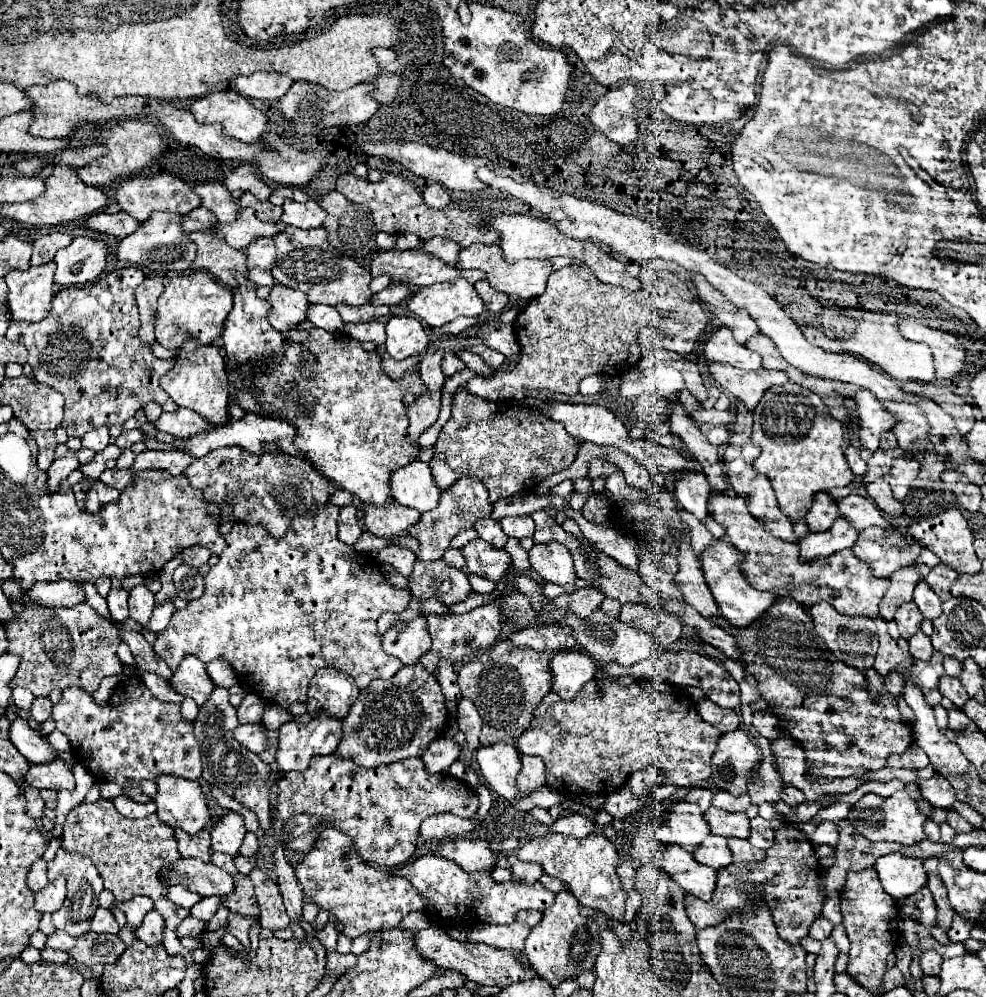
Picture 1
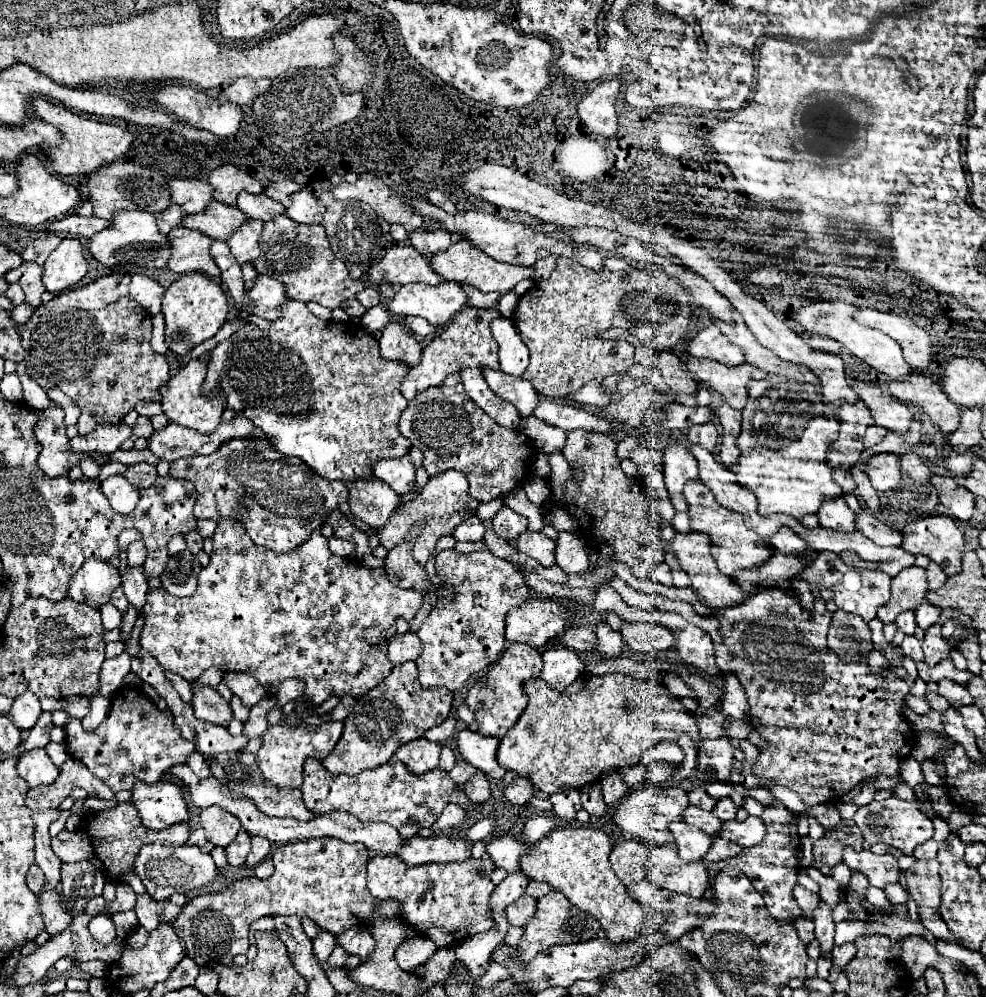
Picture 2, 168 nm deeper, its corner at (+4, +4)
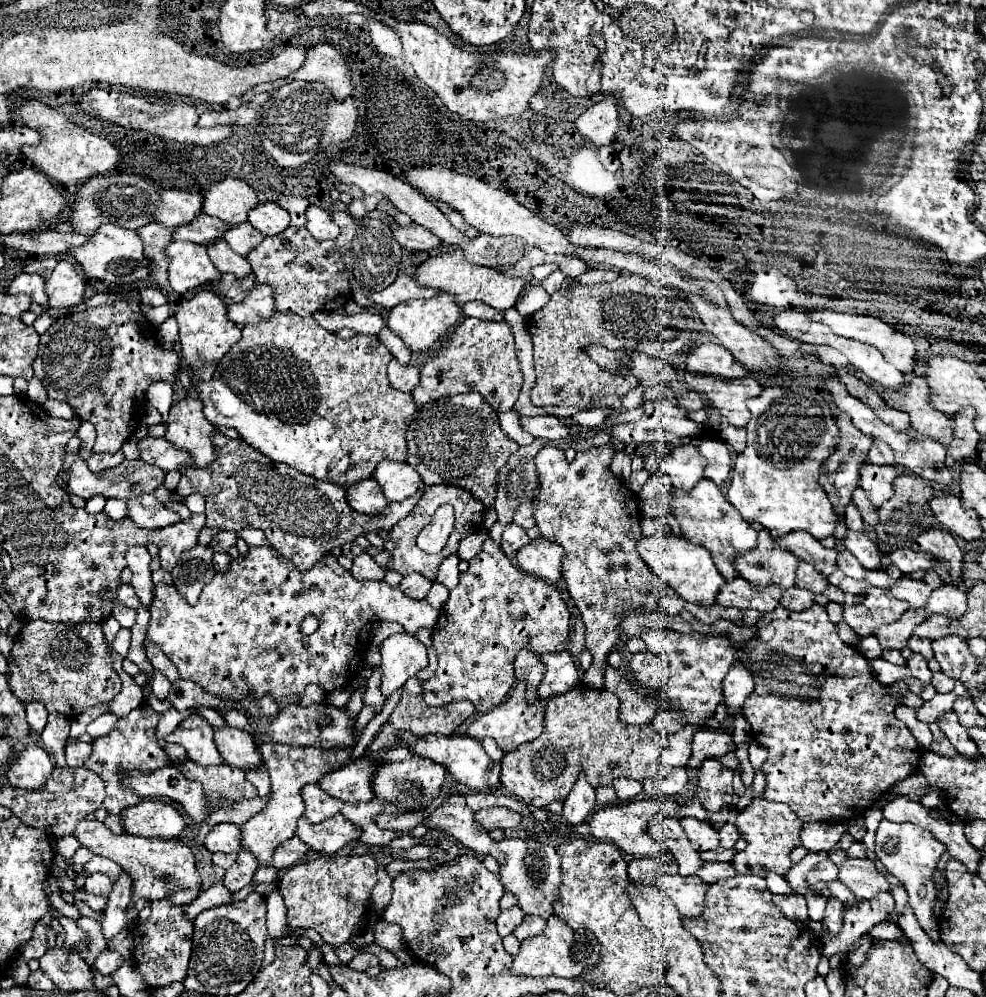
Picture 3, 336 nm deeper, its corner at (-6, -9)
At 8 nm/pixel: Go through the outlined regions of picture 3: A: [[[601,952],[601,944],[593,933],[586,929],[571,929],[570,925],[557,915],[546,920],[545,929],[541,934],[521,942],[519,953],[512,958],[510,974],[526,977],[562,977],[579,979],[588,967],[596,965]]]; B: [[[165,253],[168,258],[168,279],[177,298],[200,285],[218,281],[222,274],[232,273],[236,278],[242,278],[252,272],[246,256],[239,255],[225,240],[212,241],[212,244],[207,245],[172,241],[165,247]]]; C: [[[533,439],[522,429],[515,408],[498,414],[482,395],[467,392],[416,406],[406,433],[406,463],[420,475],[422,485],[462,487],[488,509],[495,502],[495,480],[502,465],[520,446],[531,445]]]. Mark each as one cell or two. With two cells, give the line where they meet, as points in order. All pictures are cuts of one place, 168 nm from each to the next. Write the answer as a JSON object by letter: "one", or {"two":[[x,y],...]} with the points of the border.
{"A":"one","B":{"two":[[206,245],[208,258],[221,274]]},"C":{"two":[[498,414],[500,428],[520,445]]}}

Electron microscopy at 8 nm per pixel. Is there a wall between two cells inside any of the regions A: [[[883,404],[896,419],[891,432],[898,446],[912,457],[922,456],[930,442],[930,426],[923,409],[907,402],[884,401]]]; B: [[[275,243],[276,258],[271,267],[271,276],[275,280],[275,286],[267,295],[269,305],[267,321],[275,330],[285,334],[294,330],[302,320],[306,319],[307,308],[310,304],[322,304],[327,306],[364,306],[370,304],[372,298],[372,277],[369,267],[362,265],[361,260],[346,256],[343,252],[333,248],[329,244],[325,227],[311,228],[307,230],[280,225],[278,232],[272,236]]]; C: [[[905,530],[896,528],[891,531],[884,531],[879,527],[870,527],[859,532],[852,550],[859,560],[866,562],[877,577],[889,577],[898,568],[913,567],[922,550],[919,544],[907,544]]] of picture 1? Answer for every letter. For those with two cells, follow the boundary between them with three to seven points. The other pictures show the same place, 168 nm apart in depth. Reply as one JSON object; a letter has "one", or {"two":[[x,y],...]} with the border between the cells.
{"A":"one","B":{"two":[[276,283],[298,288],[306,295],[306,299],[310,303]]},"C":"one"}

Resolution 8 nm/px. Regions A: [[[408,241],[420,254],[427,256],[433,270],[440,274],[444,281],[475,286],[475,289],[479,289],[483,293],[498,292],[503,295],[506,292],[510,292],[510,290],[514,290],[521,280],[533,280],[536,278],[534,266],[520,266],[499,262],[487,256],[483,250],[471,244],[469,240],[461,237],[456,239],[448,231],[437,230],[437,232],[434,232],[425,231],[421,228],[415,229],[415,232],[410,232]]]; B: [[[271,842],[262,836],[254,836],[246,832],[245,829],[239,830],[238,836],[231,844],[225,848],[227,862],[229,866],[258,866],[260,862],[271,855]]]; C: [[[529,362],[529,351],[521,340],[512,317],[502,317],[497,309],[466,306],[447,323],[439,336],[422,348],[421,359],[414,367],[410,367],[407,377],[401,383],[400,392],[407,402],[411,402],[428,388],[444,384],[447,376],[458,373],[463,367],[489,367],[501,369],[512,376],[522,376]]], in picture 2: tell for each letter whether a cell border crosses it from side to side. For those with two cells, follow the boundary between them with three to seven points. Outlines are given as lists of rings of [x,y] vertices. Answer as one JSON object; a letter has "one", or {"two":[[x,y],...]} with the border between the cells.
{"A":{"two":[[456,239],[445,251],[440,251],[429,259]]},"B":{"two":[[252,835],[250,837],[250,848],[243,862],[244,865]]},"C":{"two":[[501,317],[496,317],[489,325],[490,333],[496,342],[496,354],[500,368]]}}

